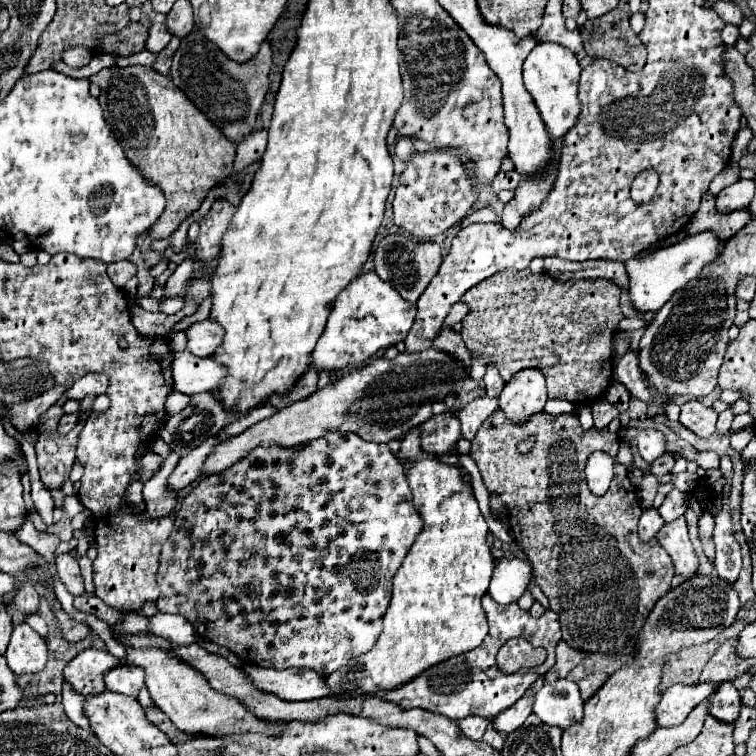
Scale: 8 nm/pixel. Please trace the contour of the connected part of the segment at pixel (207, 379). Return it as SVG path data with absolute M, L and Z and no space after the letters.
M190 352L172 354L172 378L174 388L182 394L210 392L224 378L224 368L214 358L190 356Z

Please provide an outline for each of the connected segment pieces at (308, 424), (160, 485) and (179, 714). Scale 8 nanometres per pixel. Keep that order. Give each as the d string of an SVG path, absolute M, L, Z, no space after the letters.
M434 348L418 354L398 354L394 360L378 358L362 370L350 372L334 384L314 392L314 396L278 410L274 416L264 418L242 434L220 442L206 458L202 476L220 474L232 468L258 446L274 444L282 448L294 448L320 438L330 430L354 432L362 440L378 444L394 438L400 440L408 430L426 422L432 416L432 404L444 400L454 386L462 384L464 380L468 380L468 374L462 364L458 364L458 360L452 356L446 356L446 352Z
M170 452L162 460L158 472L144 482L144 500L146 500L144 518L146 520L164 518L176 506L178 496L166 496L166 480L168 480L168 474L176 468L176 464L178 464L178 458L174 456L174 452Z
M126 648L126 652L128 652L128 664L146 670L146 686L150 690L152 700L164 714L170 716L170 720L180 732L188 736L230 736L230 734L244 734L244 732L278 736L282 732L278 722L268 722L258 718L238 698L212 690L200 672L194 672L194 668L182 664L180 660L174 660L166 650Z

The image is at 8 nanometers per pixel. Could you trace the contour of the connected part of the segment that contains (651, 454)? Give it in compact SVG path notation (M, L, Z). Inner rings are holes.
M628 428L626 436L636 438L638 442L638 450L640 456L650 464L656 458L660 458L664 454L664 434L658 430L636 430L636 428Z

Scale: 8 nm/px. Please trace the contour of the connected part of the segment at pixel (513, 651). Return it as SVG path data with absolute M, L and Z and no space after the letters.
M512 638L498 652L498 668L502 672L518 672L522 668L540 666L546 660L547 652L534 647L524 638Z

